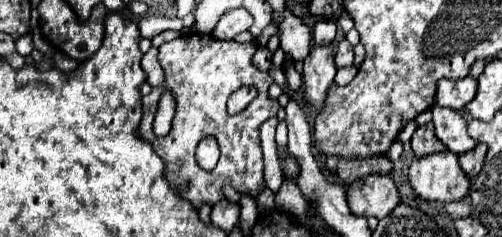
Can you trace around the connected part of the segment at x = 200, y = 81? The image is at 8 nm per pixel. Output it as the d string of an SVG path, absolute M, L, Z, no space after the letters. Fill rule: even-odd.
M182 34L180 38L162 44L158 50L158 60L166 72L164 88L170 88L176 94L176 116L172 120L172 130L164 138L156 138L150 124L154 122L158 98L162 94L162 86L152 88L148 96L142 98L142 122L140 136L148 140L156 154L166 164L166 178L172 188L180 192L194 208L200 204L216 204L222 200L222 186L230 184L236 192L248 192L256 196L264 186L264 164L262 164L262 148L260 148L260 124L278 112L278 102L268 96L268 88L274 82L270 74L260 72L252 64L252 56L256 52L256 42L238 44L234 40L222 42L204 34ZM246 84L256 86L258 96L236 116L226 112L226 100L230 94ZM216 136L220 144L220 160L214 170L202 170L194 158L196 146L202 138Z

